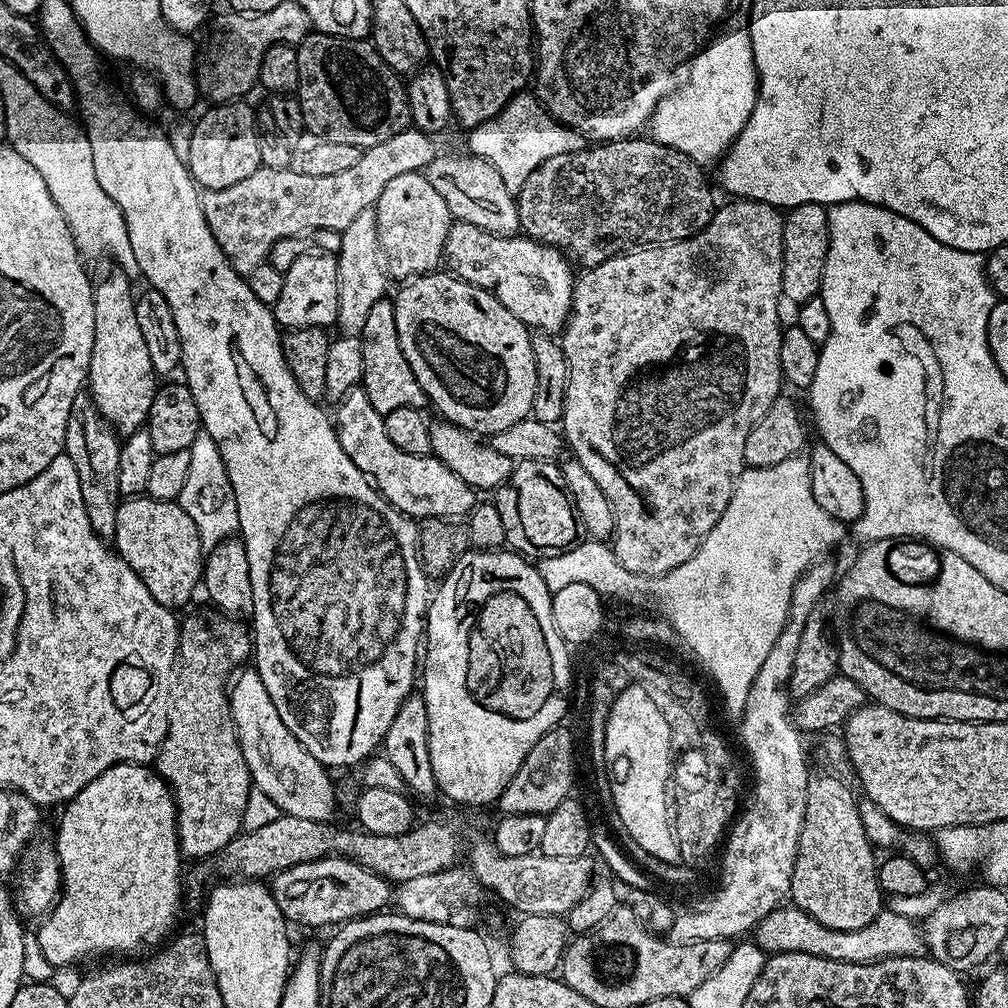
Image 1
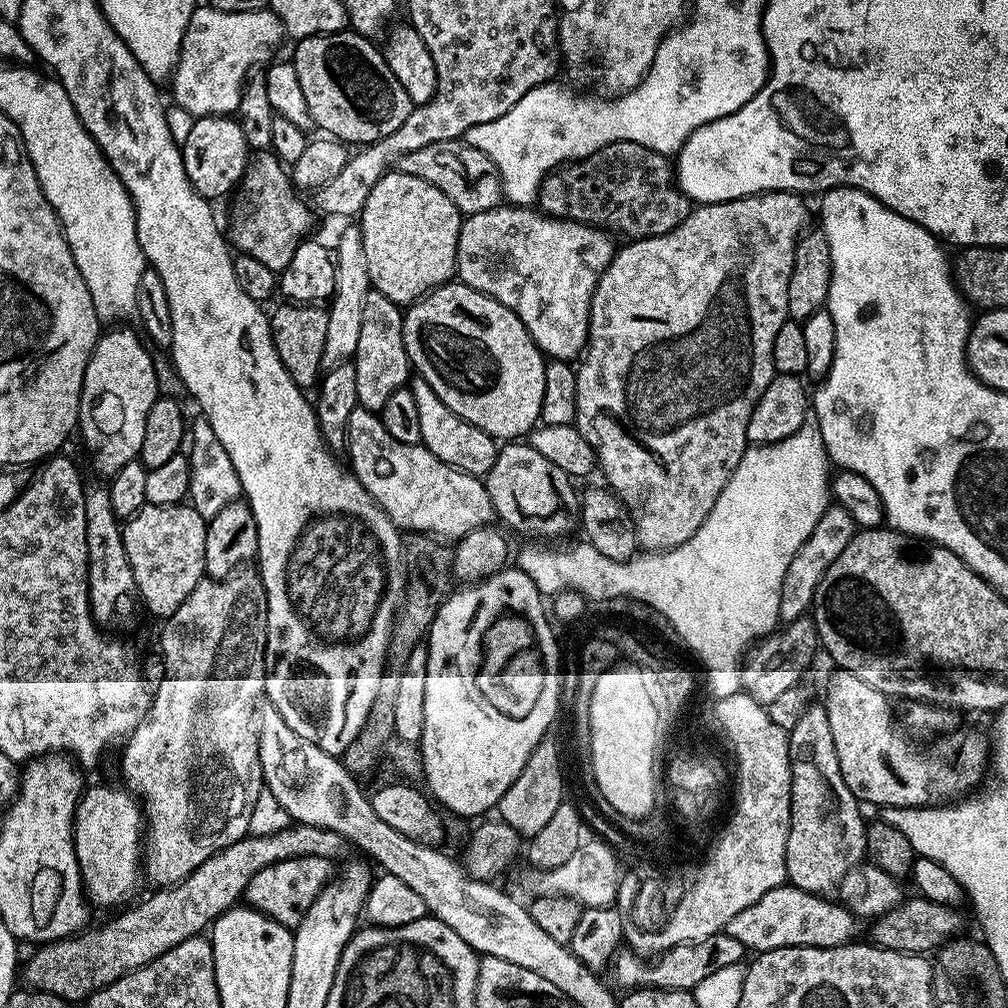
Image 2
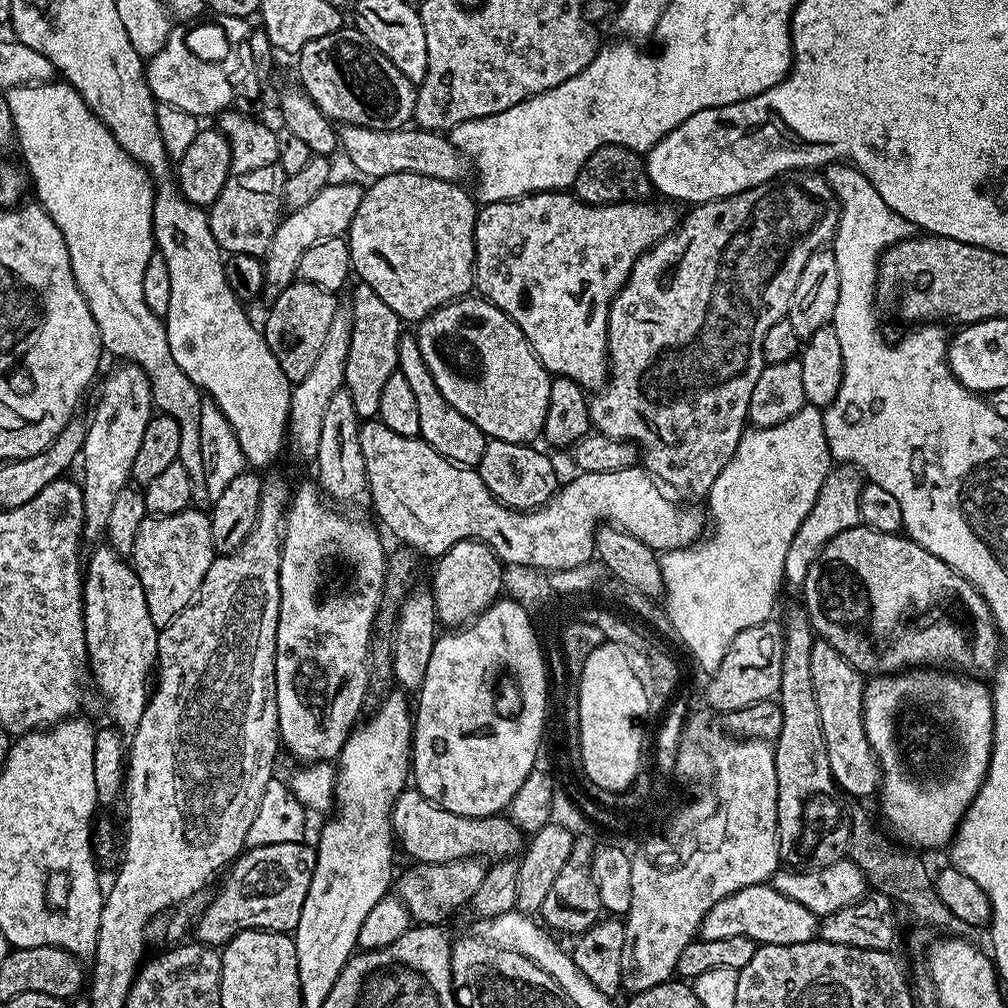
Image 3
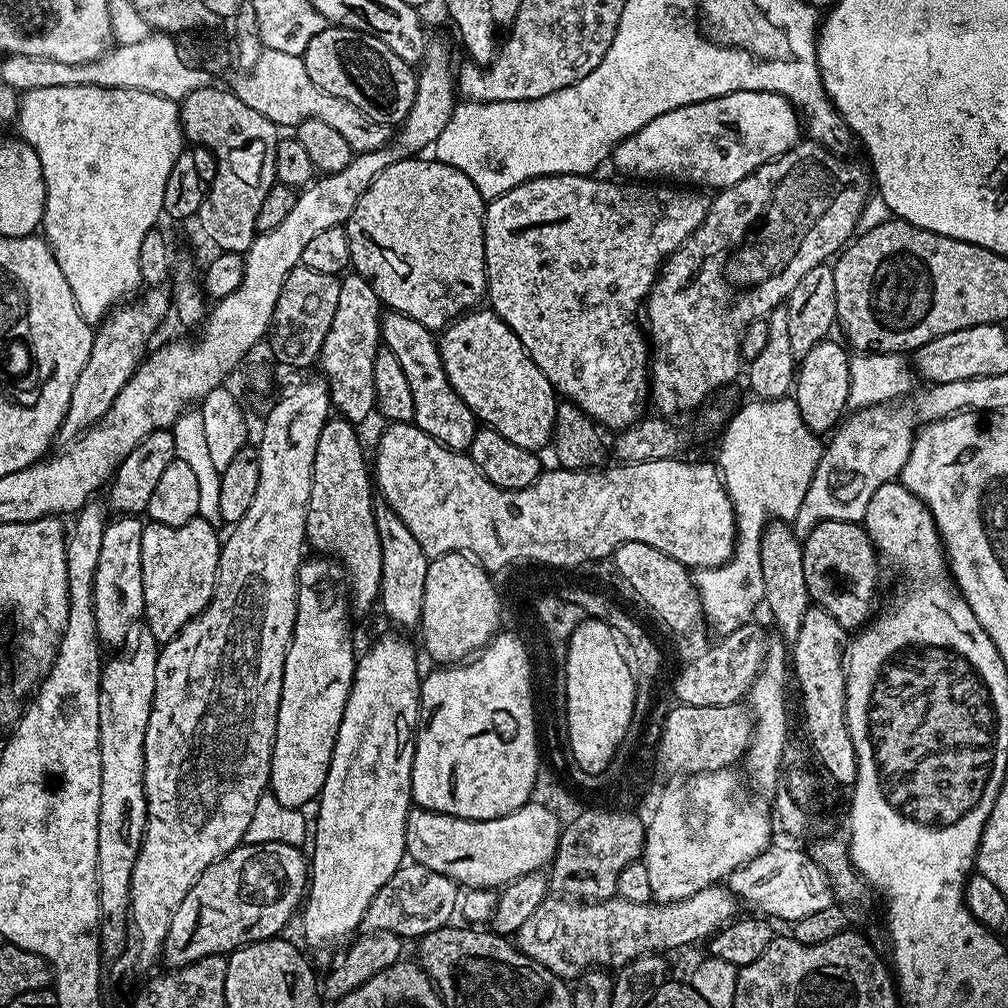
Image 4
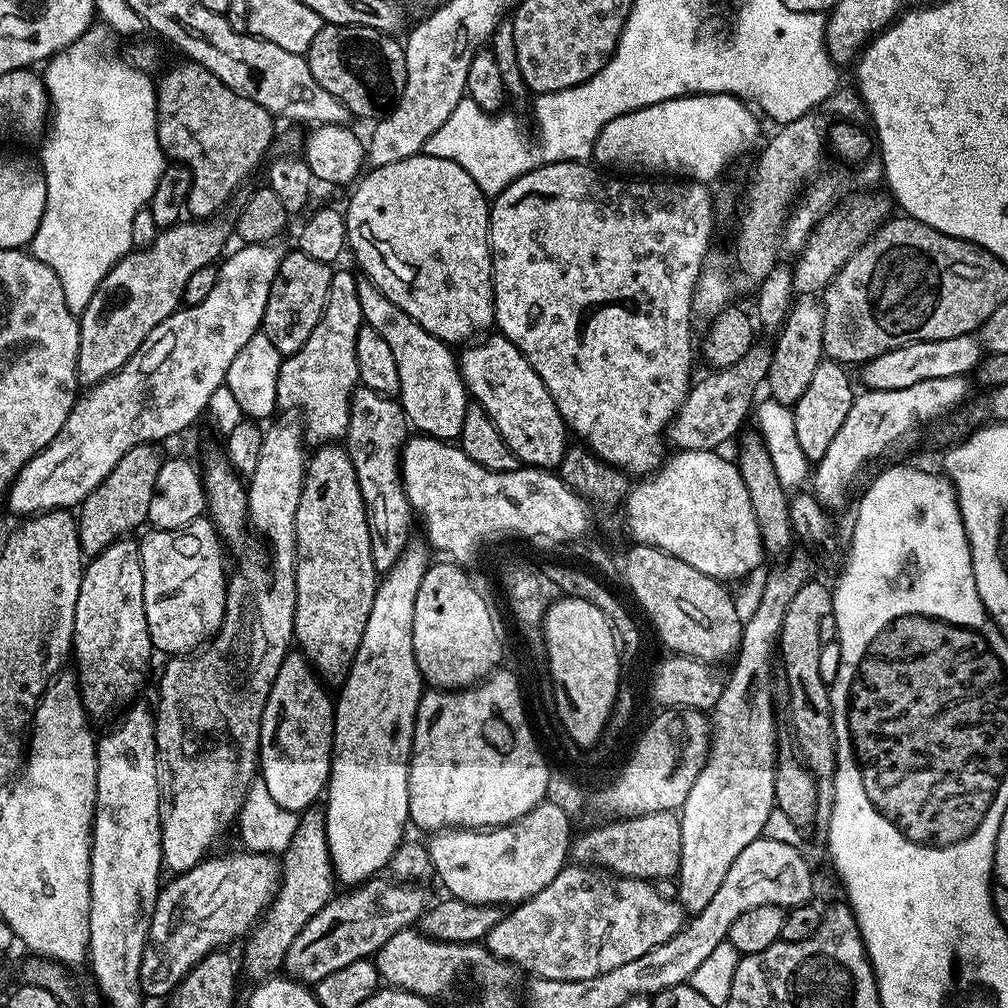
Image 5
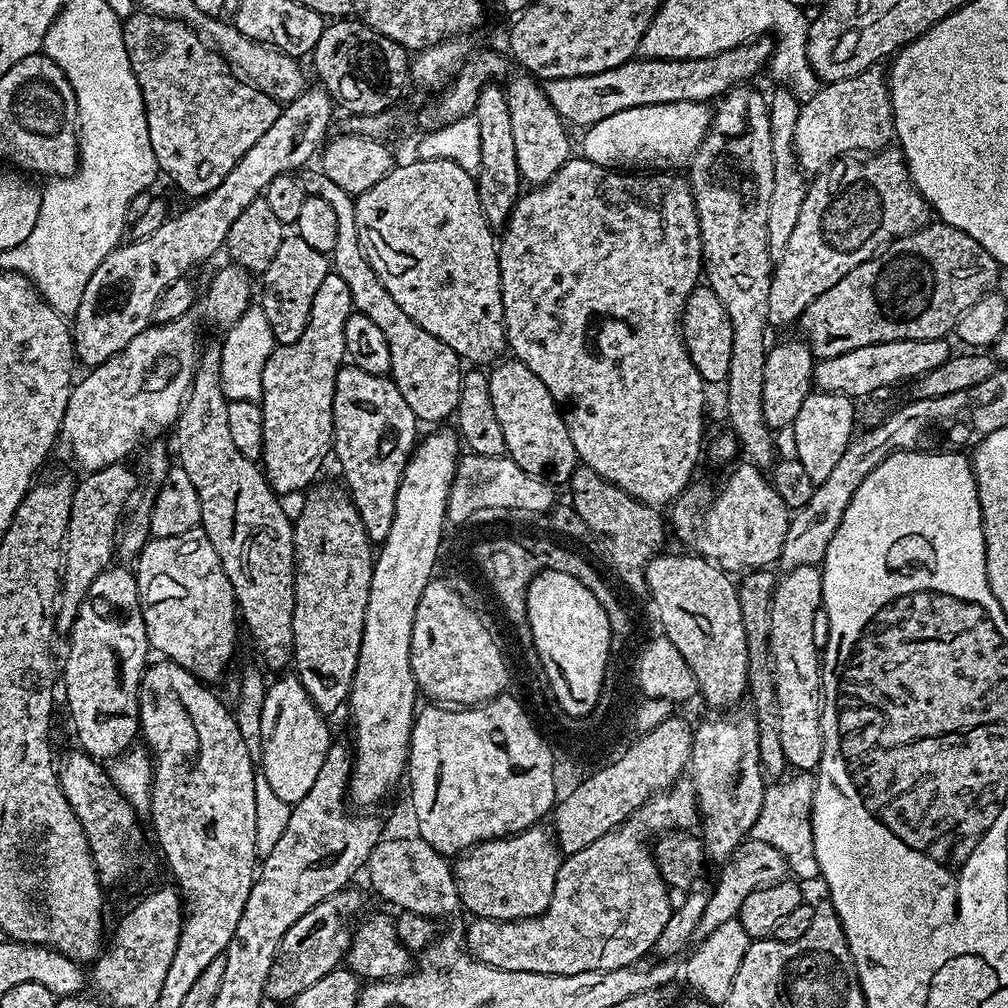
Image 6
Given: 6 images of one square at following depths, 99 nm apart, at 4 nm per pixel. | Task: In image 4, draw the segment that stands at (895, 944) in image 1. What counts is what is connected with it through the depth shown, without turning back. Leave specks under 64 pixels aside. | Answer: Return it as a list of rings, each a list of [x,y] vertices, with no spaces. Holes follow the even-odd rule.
[[[724,886],[707,888],[686,900],[679,900],[677,904],[635,904],[619,898],[595,902],[549,898],[538,906],[538,910],[534,910],[534,914],[530,914],[530,918],[526,918],[526,922],[522,922],[522,926],[514,933],[514,943],[531,960],[546,966],[546,970],[550,970],[561,980],[572,982],[589,969],[619,970],[640,956],[663,953],[663,948],[684,948],[695,940],[707,941],[733,919],[732,907],[735,904],[738,904],[737,897]]]

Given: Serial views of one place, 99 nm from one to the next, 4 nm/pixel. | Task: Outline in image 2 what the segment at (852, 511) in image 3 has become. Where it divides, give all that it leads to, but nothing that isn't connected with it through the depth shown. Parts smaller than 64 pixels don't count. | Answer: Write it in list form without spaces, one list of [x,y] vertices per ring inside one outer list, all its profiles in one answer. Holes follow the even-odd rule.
[[[830,506],[818,519],[817,526],[813,533],[802,543],[801,549],[793,556],[793,561],[786,569],[785,578],[782,579],[781,594],[779,595],[778,610],[781,621],[785,625],[794,623],[796,620],[803,620],[809,615],[814,598],[814,590],[818,590],[818,582],[822,582],[822,574],[830,570],[830,562],[846,550],[850,538],[855,536],[858,525],[852,519],[851,514],[842,507]]]

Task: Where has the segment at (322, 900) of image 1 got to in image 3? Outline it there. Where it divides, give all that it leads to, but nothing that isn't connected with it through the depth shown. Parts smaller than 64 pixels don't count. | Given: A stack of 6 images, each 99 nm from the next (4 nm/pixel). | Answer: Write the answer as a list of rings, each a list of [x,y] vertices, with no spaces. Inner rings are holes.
[[[282,842],[280,845],[264,845],[249,848],[240,853],[223,873],[224,881],[212,901],[203,905],[194,921],[194,936],[201,944],[223,946],[233,940],[239,932],[253,928],[263,932],[295,933],[298,918],[302,918],[302,902],[310,890],[310,878],[316,869],[316,850],[311,843]]]

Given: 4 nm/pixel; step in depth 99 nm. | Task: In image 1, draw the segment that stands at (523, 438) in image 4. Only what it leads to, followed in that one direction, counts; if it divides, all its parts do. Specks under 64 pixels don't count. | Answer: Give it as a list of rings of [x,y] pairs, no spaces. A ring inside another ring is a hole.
[[[444,270],[409,279],[403,286],[405,288],[394,296],[398,342],[402,342],[402,354],[406,354],[406,362],[410,362],[414,378],[418,378],[418,386],[422,386],[430,404],[444,415],[441,417],[473,434],[495,434],[531,417],[536,375],[529,327],[512,314],[493,292]]]

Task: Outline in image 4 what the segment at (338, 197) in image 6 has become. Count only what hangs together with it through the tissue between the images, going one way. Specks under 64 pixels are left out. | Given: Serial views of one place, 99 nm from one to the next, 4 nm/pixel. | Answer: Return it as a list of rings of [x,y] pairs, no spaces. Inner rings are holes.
[[[388,310],[380,318],[380,338],[383,347],[390,349],[394,358],[398,358],[402,371],[406,373],[406,382],[410,382],[416,427],[430,434],[430,438],[434,438],[452,452],[467,453],[470,442],[474,442],[478,421],[470,406],[466,406],[466,402],[458,398],[446,378],[437,337],[430,329],[414,322],[409,316]]]

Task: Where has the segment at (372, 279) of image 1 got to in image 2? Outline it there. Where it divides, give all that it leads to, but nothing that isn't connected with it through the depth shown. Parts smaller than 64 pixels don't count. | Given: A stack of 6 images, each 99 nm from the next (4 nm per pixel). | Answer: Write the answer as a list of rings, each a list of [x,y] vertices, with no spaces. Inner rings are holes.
[[[352,226],[334,244],[336,249],[336,285],[330,303],[327,305],[326,346],[322,346],[322,369],[349,363],[358,350],[358,338],[362,334],[362,314],[366,306],[366,294],[370,290],[367,274],[363,236],[359,227]]]

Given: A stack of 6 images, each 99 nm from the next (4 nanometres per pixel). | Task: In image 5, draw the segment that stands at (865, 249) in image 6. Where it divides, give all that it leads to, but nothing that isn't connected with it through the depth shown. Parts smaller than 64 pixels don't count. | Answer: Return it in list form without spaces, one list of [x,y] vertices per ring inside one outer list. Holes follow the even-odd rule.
[[[864,192],[862,196],[852,197],[847,205],[841,203],[833,207],[814,227],[792,268],[792,287],[797,295],[810,296],[823,291],[853,253],[889,219],[893,211],[891,208],[894,208],[893,201],[887,195],[870,193],[874,192]],[[762,338],[753,341],[750,350],[733,366],[715,369],[701,381],[695,381],[666,430],[667,441],[679,451],[715,451],[722,447],[741,428],[747,414],[749,417],[754,406],[752,398],[756,388],[765,383],[771,361],[772,344]]]

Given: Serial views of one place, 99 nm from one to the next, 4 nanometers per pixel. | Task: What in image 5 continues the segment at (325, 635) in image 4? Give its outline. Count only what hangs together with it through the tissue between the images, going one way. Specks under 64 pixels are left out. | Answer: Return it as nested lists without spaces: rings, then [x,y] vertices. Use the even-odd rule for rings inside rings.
[[[289,651],[282,666],[278,666],[260,723],[258,776],[265,780],[274,801],[297,814],[321,799],[332,769],[334,700],[324,688],[325,681],[316,675],[304,653]]]

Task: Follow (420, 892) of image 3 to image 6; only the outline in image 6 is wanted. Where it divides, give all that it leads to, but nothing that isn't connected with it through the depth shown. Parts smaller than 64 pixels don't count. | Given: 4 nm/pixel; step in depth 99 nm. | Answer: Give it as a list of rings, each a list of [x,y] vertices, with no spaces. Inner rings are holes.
[[[353,890],[337,892],[331,900],[318,902],[314,910],[302,914],[282,938],[274,954],[274,966],[270,966],[268,981],[264,987],[265,997],[271,1000],[291,1002],[302,990],[314,986],[318,978],[326,978],[335,968],[345,963],[348,949],[352,946],[353,925],[348,925],[348,915],[360,908],[360,896]]]

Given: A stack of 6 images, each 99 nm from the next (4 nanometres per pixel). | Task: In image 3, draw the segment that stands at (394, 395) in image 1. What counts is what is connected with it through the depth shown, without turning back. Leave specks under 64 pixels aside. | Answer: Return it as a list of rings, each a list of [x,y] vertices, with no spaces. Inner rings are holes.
[[[357,283],[352,292],[352,337],[350,350],[346,358],[344,371],[344,388],[354,402],[354,410],[361,418],[372,418],[378,413],[378,402],[382,398],[382,386],[386,378],[397,371],[398,342],[402,335],[402,321],[398,314],[378,294],[364,283]]]

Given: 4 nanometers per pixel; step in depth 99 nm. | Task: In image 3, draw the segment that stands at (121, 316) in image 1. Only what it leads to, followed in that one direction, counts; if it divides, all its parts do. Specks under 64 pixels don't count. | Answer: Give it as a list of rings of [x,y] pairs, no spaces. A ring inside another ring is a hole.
[[[131,362],[123,365],[117,372],[109,374],[100,393],[96,396],[96,405],[92,408],[92,421],[87,421],[84,430],[84,445],[82,447],[82,464],[84,460],[84,480],[80,484],[82,490],[82,510],[84,511],[83,539],[96,540],[104,536],[106,518],[110,518],[110,509],[115,495],[120,488],[125,487],[132,475],[134,458],[138,458],[138,450],[142,446],[142,438],[146,434],[146,426],[154,415],[152,399],[152,384],[148,376],[137,364]]]

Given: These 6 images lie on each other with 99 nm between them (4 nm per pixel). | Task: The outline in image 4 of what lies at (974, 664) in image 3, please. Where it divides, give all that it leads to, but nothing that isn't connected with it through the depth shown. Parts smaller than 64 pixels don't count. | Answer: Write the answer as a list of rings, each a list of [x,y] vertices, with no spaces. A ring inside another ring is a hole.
[[[827,520],[816,524],[814,530],[803,537],[802,547],[809,601],[815,607],[826,610],[840,628],[863,628],[872,619],[877,607],[876,583],[880,580],[881,564],[867,530],[862,526],[850,526],[847,520]]]

